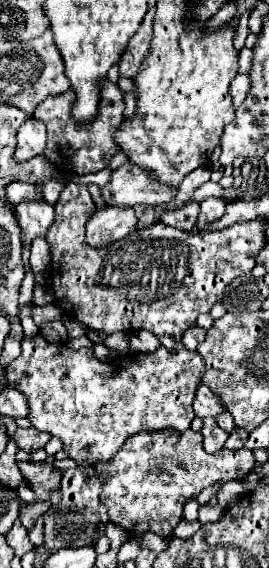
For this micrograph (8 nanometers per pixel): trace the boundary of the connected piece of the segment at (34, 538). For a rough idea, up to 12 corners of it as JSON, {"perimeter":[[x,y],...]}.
{"perimeter":[[50,512],[34,522],[34,528],[30,530],[30,542],[34,550],[42,546],[42,522]]}

